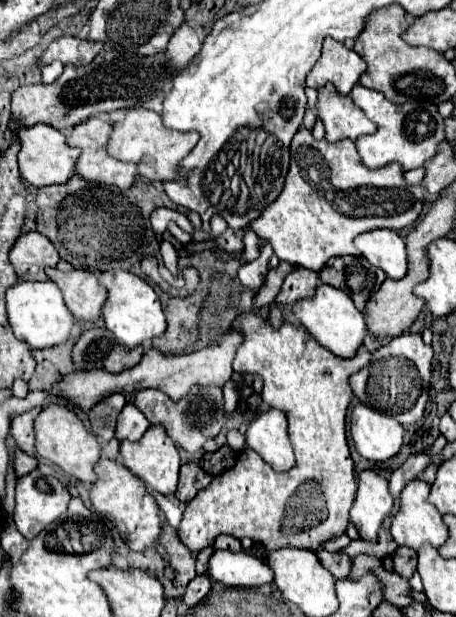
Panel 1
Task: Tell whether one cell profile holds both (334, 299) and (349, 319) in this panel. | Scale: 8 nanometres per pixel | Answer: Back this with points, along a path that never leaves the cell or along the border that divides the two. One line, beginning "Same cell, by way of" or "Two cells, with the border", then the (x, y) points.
Same cell, by way of (338, 312)

